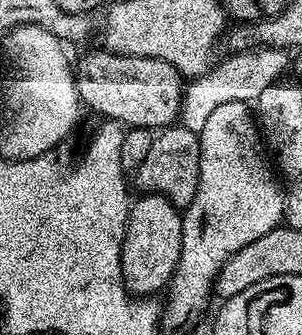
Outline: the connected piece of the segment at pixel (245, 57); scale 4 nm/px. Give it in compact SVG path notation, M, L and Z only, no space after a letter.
M258 46L247 52L233 52L230 60L214 63L204 76L190 79L185 84L185 96L181 100L180 123L200 134L203 122L211 113L223 106L223 102L255 102L267 86L282 79L281 68L277 65L278 49Z

